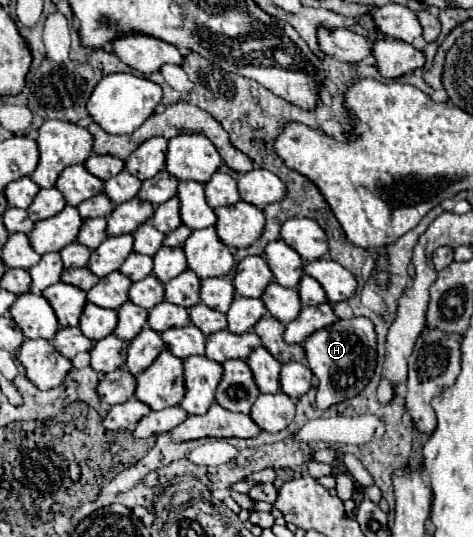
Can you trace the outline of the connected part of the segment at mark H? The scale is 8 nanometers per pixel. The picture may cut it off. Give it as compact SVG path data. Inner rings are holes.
M353 317L345 321L335 321L329 327L323 327L311 333L305 343L305 357L309 369L319 379L317 385L317 405L319 409L327 409L339 401L355 397L365 387L365 367L367 367L367 381L375 371L375 331L373 323L365 317ZM367 335L367 337L365 337ZM367 343L367 349L365 349Z

